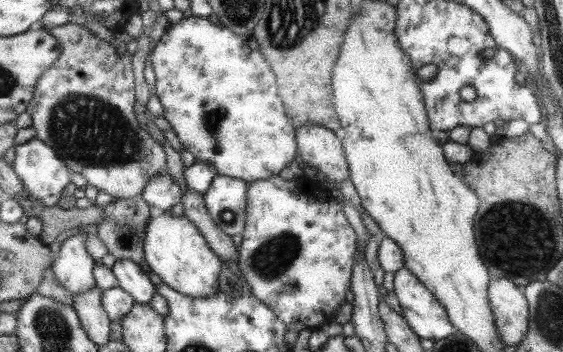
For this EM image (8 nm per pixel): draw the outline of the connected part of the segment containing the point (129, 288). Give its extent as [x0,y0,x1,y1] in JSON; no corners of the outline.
[112,259,157,303]

